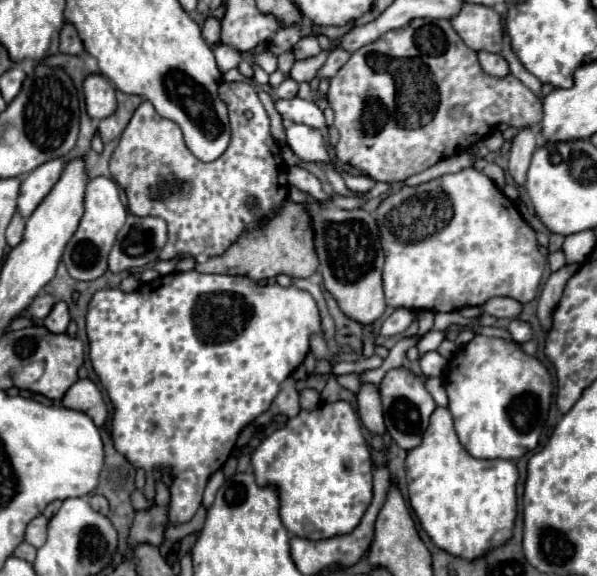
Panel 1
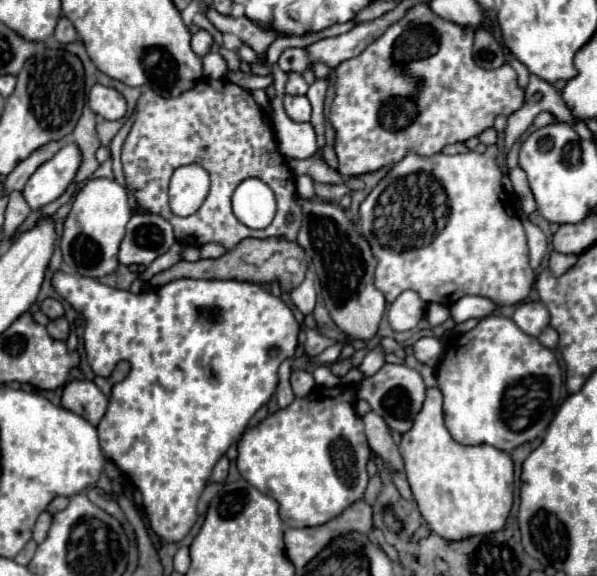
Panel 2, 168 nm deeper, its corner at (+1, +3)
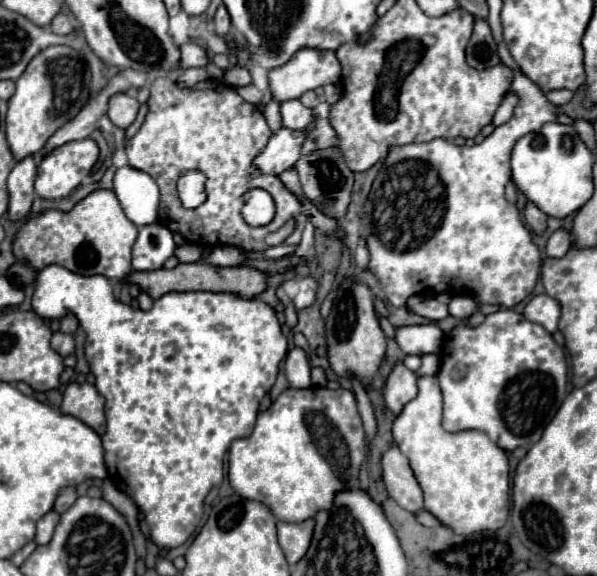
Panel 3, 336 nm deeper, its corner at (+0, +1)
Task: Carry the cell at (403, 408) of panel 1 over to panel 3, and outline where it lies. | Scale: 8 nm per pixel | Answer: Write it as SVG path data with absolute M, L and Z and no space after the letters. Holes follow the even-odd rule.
M397 362L391 374L387 376L385 388L383 388L383 400L385 406L399 416L403 406L411 402L417 396L417 376L409 368L403 366L403 362Z

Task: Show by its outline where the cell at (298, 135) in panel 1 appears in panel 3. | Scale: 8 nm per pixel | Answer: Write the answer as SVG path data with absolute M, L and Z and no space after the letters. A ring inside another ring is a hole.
M279 128L277 132L273 132L269 144L261 152L261 156L257 156L257 172L261 170L265 174L279 176L281 172L293 168L295 162L301 158L301 144L309 132L311 128L303 132Z

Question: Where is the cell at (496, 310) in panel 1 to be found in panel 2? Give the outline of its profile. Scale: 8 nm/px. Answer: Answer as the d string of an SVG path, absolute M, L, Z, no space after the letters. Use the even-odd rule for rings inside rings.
M464 296L464 298L460 298L458 302L454 302L450 306L450 316L452 316L452 320L456 324L460 324L460 322L466 322L470 318L476 318L476 320L486 318L494 310L496 310L496 304L492 300L488 300L488 298L482 298L482 296Z

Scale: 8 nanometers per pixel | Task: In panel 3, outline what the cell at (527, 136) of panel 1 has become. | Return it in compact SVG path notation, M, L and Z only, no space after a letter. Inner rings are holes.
M527 200L525 208L523 208L523 218L525 222L533 228L533 232L543 232L545 230L545 222L547 222L547 216L533 204Z

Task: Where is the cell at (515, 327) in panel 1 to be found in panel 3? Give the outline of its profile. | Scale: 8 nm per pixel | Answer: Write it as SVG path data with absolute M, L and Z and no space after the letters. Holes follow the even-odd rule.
M539 294L539 296L533 296L531 302L525 306L523 316L529 322L541 324L549 334L553 334L557 330L557 322L559 322L559 316L561 316L561 308L559 308L557 300L549 298L545 294Z

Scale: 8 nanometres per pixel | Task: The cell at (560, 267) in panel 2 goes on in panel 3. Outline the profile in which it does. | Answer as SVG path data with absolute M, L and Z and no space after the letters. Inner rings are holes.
M557 230L557 232L551 234L545 252L547 252L549 258L563 258L569 248L571 248L571 236L569 236L569 232L567 230Z

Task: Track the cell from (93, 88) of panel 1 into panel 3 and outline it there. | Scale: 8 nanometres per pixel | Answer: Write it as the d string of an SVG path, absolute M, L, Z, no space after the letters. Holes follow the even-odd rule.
M115 94L109 100L107 116L115 126L127 128L135 120L137 110L139 110L139 104L131 94Z

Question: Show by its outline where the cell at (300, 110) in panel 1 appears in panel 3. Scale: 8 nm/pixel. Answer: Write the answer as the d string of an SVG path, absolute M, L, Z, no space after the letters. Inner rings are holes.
M285 100L281 102L281 116L283 116L283 126L289 130L305 130L311 124L311 110L303 106L299 100Z

